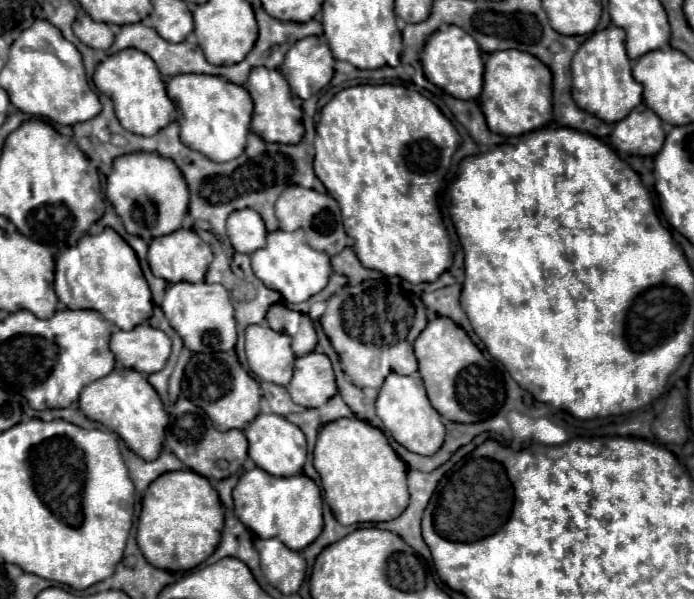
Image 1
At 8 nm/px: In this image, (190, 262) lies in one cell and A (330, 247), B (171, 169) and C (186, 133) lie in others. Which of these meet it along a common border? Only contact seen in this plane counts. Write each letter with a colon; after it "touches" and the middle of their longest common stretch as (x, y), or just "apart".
A: apart
B: touches (167, 234)
C: apart

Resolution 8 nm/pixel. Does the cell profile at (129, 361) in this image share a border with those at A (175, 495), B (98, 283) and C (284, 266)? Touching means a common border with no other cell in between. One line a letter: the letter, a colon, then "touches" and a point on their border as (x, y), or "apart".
A: apart
B: touches (130, 329)
C: apart

